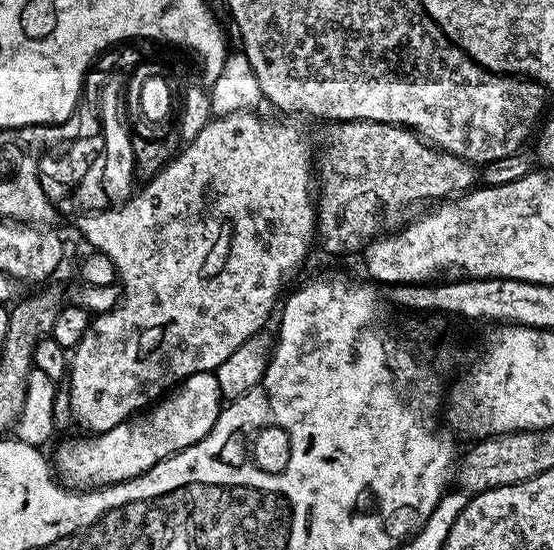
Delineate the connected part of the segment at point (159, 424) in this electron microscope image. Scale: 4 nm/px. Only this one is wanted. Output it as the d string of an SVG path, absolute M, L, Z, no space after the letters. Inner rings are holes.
M213 372L188 376L161 400L126 422L116 424L116 428L103 434L86 436L90 438L74 438L64 443L55 452L54 458L52 454L57 477L70 488L97 488L132 480L165 458L171 458L184 448L204 440L204 436L208 436L216 424L223 405L220 384L216 384Z

